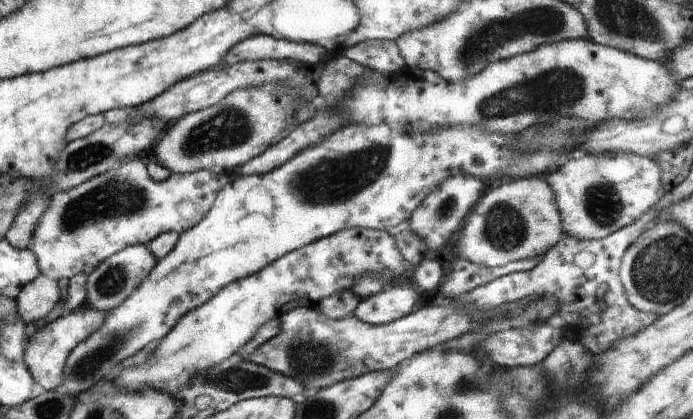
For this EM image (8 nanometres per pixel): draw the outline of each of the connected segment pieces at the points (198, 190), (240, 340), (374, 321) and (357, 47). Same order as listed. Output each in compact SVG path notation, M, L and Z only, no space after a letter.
M136 156L69 191L54 193L33 232L34 247L31 251L38 261L39 271L55 281L68 280L80 273L89 275L103 260L127 246L147 246L165 232L183 233L204 218L216 195L231 180L231 174L199 170L181 175L171 173L165 181L156 182L147 174L147 164Z
M349 228L331 234L326 238L314 241L299 249L285 254L282 258L271 262L260 272L234 281L218 294L215 294L203 305L188 311L174 325L173 329L158 343L158 346L149 354L149 357L140 364L124 369L114 382L129 391L142 391L149 387L154 391L162 391L174 398L175 394L189 385L193 376L203 373L206 369L224 362L239 350L259 331L265 322L271 318L282 317L283 313L299 307L318 305L322 299L345 290L352 290L355 280L358 281L370 274L386 276L392 283L397 276L412 276L414 266L403 258L397 247L396 239L386 231L378 229Z
M387 286L375 295L362 298L353 315L371 325L385 325L410 314L419 300L412 288Z
M367 40L345 48L339 52L339 56L348 57L372 71L386 75L395 75L406 68L396 41Z

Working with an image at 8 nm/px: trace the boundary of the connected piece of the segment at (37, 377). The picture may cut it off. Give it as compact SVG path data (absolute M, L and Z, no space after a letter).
M84 304L76 310L58 317L54 322L41 328L27 341L24 362L36 382L37 390L53 391L61 384L67 356L84 339L87 339L100 326L103 326L107 313Z

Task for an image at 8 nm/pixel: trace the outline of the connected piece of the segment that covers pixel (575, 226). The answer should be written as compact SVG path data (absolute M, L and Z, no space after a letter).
M634 153L580 154L570 157L556 172L544 178L555 192L563 234L577 239L603 239L609 234L631 225L666 193L660 180L660 167L651 157Z

